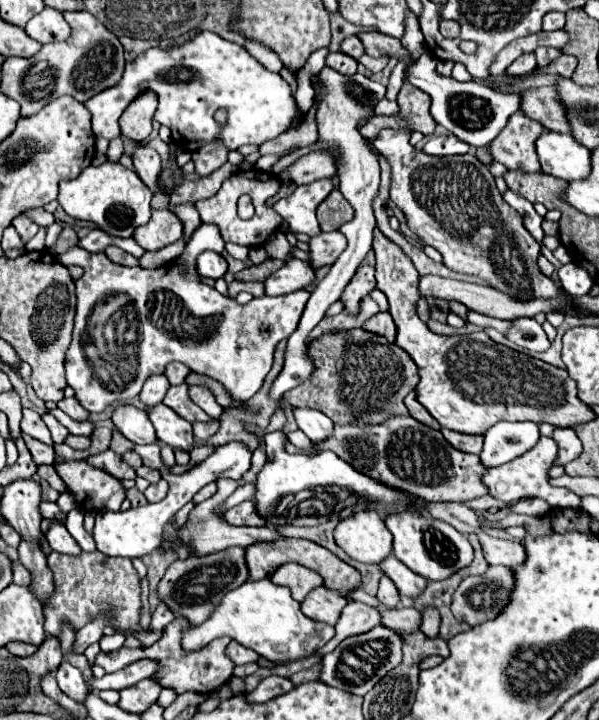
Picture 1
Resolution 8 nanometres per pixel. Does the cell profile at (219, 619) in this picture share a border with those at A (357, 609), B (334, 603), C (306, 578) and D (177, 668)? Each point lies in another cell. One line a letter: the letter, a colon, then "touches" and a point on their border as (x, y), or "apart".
A: touches (327, 641)
B: touches (314, 619)
C: touches (285, 587)
D: touches (204, 646)

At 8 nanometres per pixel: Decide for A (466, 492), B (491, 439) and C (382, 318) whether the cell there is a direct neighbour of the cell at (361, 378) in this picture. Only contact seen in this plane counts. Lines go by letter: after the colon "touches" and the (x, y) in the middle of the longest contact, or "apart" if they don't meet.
A: touches (370, 422)
B: apart
C: touches (376, 334)

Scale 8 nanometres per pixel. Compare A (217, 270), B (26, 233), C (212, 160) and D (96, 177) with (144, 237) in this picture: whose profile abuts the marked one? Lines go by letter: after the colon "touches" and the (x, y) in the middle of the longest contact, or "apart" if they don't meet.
A: apart
B: apart
C: apart
D: touches (143, 224)

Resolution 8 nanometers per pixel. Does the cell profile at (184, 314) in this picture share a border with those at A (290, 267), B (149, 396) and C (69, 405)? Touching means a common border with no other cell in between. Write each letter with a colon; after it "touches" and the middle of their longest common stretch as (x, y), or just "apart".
A: touches (283, 294)
B: touches (146, 380)
C: touches (81, 405)

